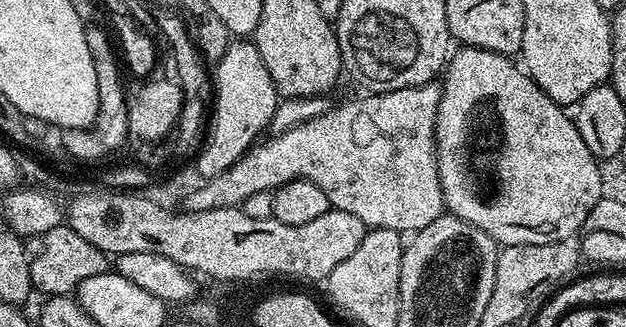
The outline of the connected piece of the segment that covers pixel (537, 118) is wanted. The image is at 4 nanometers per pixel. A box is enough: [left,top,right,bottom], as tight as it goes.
[435,46,604,247]

